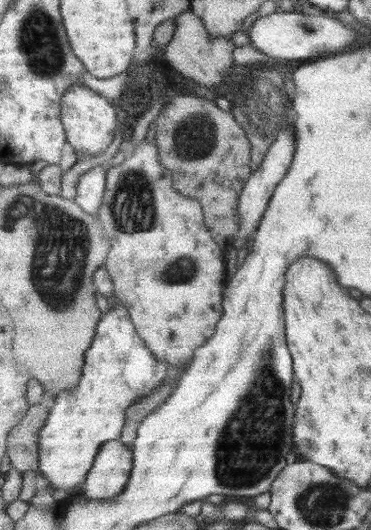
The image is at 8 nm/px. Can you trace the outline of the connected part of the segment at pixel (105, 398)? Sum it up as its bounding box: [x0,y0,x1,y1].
[38,304,171,490]

